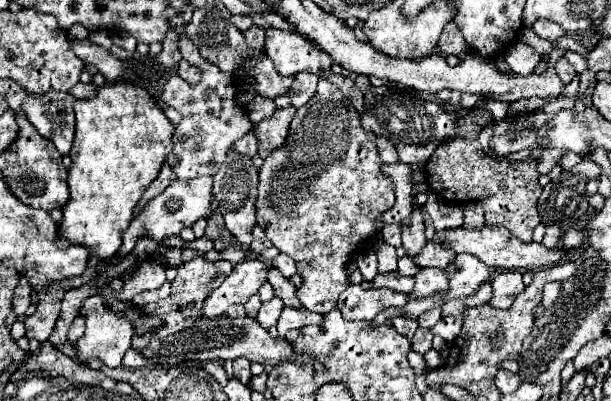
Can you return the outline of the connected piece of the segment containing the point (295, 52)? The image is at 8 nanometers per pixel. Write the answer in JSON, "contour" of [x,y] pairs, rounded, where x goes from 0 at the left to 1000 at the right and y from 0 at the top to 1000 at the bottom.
{"contour":[[[435,72],[432,132],[448,152],[452,177],[458,182],[527,182],[537,177],[543,157],[537,132],[504,112],[504,102],[494,87],[455,72]]]}

